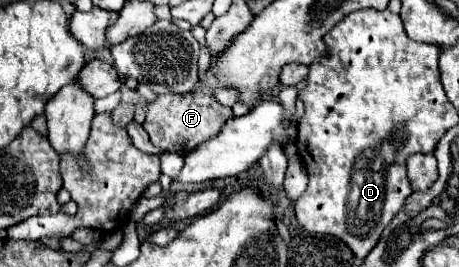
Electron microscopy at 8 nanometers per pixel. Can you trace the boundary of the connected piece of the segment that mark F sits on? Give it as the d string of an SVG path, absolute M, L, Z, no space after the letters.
M162 95L156 99L156 103L152 103L152 107L148 107L146 121L142 127L148 131L154 147L158 147L164 153L184 155L194 151L206 139L216 137L228 119L232 119L232 109L220 105L210 95Z

